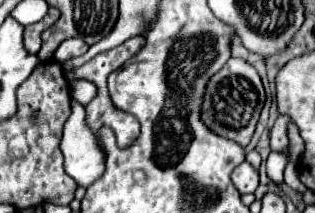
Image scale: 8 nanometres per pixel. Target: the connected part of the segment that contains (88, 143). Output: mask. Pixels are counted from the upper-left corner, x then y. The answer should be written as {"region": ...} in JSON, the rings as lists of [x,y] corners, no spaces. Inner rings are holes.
{"region":[[[72,99],[72,115],[64,125],[60,143],[66,173],[82,187],[90,187],[104,173],[104,151],[96,145],[94,135],[86,129],[84,107]]]}

